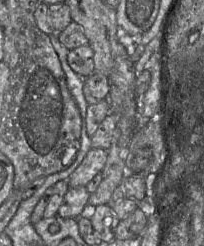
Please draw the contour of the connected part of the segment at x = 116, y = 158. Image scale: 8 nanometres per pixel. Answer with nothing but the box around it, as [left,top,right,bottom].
[89,143,128,206]

